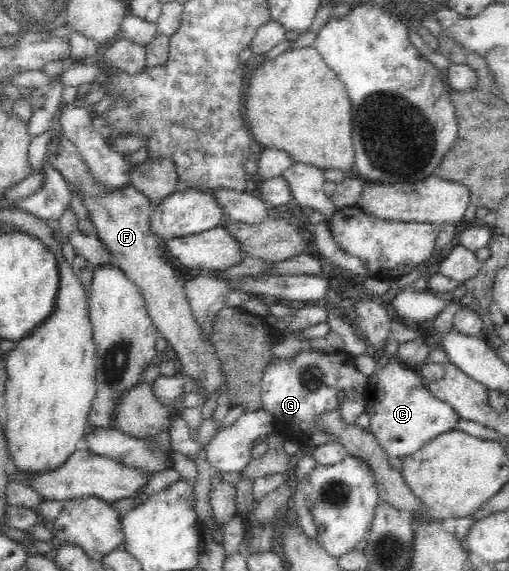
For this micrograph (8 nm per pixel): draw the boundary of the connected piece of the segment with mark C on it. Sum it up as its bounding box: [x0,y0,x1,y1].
[365,358,459,461]

